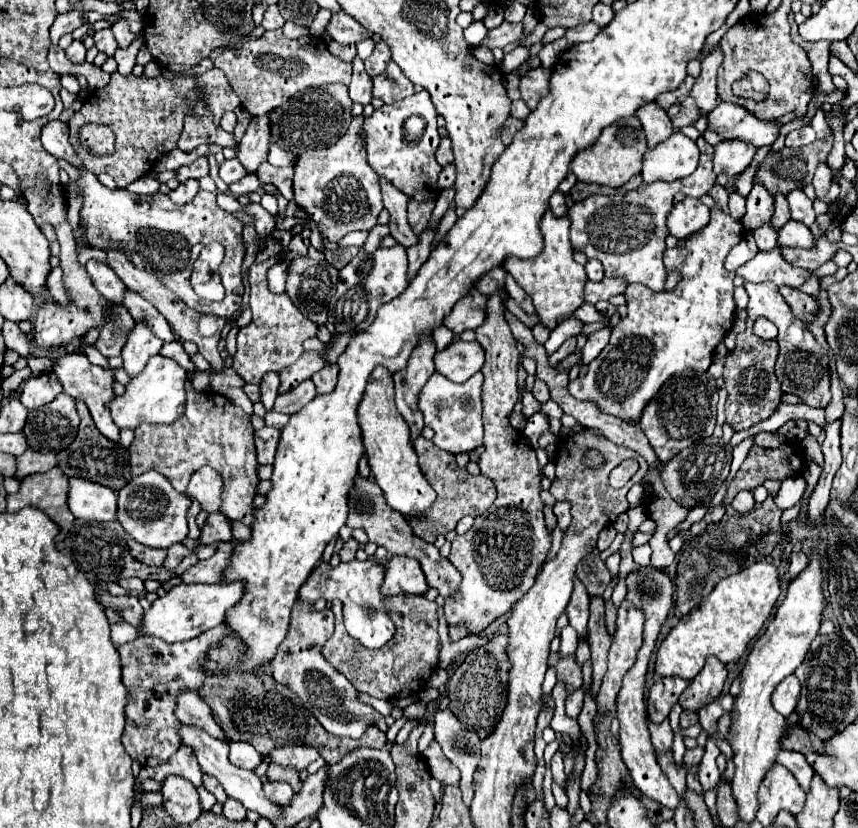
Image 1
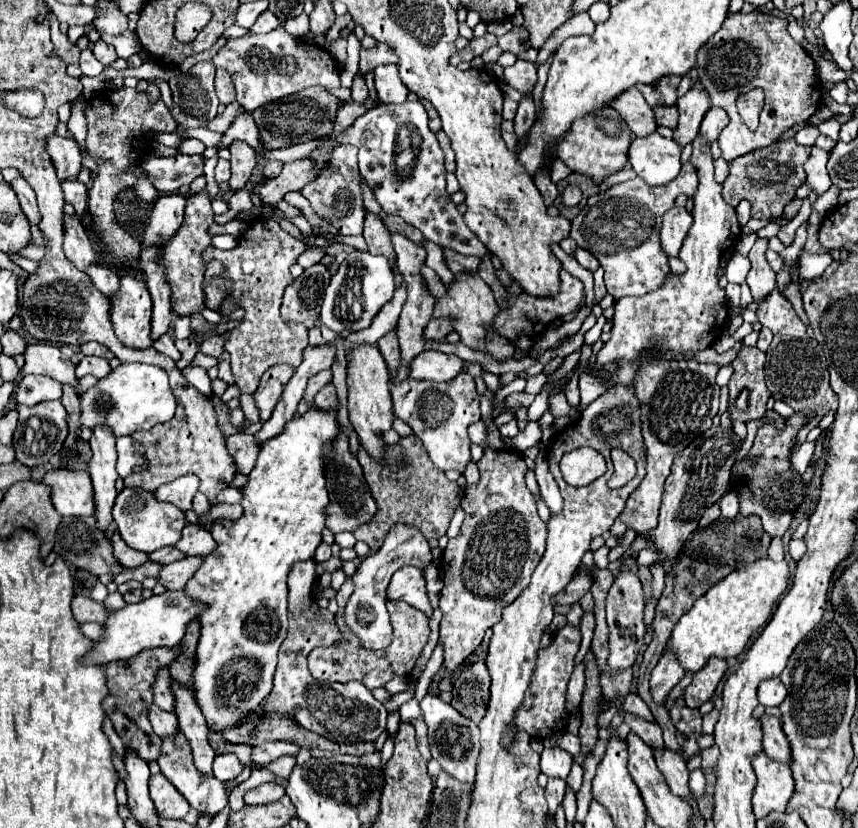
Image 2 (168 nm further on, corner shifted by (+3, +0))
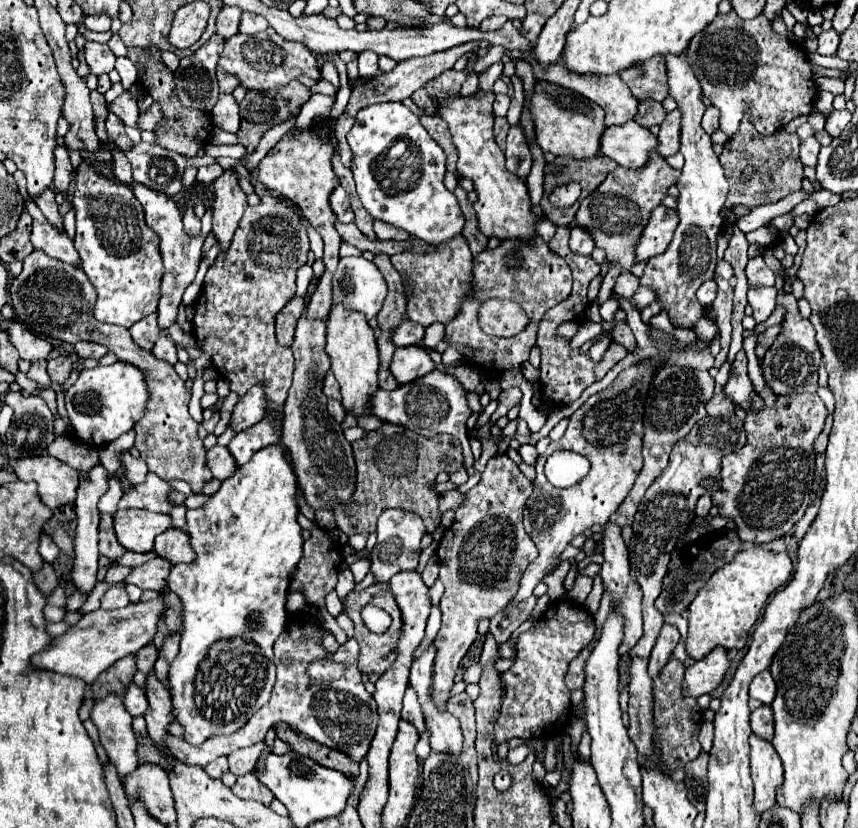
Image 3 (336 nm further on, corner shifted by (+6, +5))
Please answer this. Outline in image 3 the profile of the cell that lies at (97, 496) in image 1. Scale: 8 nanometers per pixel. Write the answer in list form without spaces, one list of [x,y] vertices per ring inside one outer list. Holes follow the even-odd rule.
[[[35,455],[15,461],[9,459],[9,467],[17,479],[37,483],[37,495],[45,505],[49,505],[49,509],[57,509],[75,501],[79,475],[63,461],[51,455]]]

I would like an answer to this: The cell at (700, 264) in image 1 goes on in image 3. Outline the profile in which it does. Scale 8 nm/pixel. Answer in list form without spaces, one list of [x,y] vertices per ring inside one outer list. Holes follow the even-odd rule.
[[[681,53],[681,57],[665,57],[665,61],[669,77],[669,97],[677,101],[677,109],[681,111],[681,153],[685,157],[681,177],[677,179],[679,197],[675,211],[679,217],[679,225],[665,253],[653,257],[647,263],[641,285],[657,291],[657,301],[671,315],[673,323],[677,323],[679,327],[693,327],[703,317],[703,305],[697,301],[695,291],[701,283],[713,279],[715,273],[717,235],[723,229],[723,219],[719,217],[719,211],[725,205],[729,183],[711,147],[711,137],[701,127],[701,117],[707,107],[701,101],[699,81],[687,65],[687,55]]]

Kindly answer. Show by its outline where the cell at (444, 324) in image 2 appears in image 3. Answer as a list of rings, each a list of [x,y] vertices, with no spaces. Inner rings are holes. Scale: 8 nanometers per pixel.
[[[403,321],[397,329],[391,331],[391,343],[397,347],[409,347],[409,345],[421,345],[419,341],[423,339],[425,327],[413,323],[413,321]]]

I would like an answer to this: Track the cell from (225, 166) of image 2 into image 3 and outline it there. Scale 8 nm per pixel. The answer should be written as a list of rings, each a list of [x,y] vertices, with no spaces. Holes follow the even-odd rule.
[[[205,165],[205,167],[199,167],[199,173],[197,173],[197,183],[209,185],[209,183],[213,183],[217,177],[221,177],[221,175],[223,175],[221,165]]]

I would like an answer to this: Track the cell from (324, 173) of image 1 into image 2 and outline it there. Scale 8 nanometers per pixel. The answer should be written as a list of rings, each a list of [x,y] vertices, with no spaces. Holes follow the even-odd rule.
[[[338,144],[332,150],[326,170],[322,174],[318,174],[318,178],[314,178],[310,184],[306,184],[300,192],[304,198],[308,198],[308,202],[316,210],[316,214],[320,218],[324,218],[330,226],[334,226],[340,236],[362,234],[366,208],[362,202],[362,176],[358,170],[358,148],[356,146]]]

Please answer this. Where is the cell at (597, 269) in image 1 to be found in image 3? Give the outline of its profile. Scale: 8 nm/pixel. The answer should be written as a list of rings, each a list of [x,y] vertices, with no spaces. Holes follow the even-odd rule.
[[[575,225],[571,229],[569,247],[579,255],[591,255],[591,251],[595,249],[595,241],[593,241],[591,233],[587,233],[587,229],[579,229],[579,225]]]

